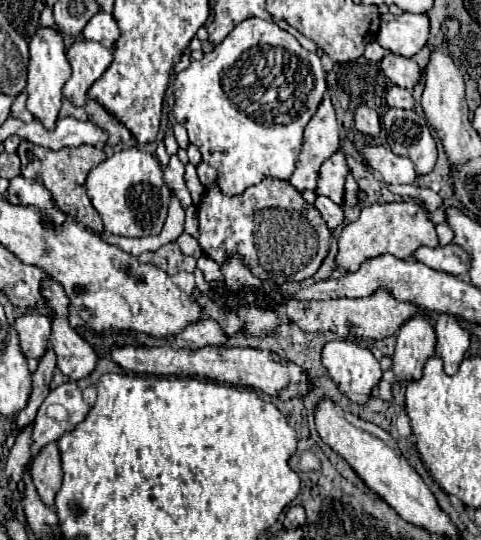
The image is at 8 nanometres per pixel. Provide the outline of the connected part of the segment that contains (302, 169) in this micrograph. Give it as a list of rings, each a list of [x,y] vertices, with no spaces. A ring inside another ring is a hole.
[[[326,92],[326,100],[318,106],[318,112],[304,128],[304,148],[298,158],[298,168],[288,180],[298,192],[316,190],[316,178],[322,162],[338,150],[340,128],[336,122],[334,104]]]

